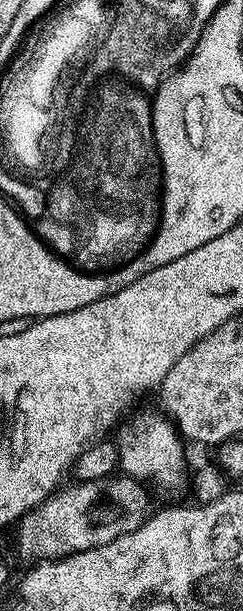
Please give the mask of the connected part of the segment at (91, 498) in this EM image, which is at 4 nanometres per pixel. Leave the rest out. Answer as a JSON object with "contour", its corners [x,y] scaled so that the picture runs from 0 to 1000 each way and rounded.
{"contour":[[[461,777],[428,787],[284,794],[230,800],[148,833],[78,848],[78,905],[111,921],[239,918],[354,899],[432,895],[432,889],[465,889],[465,882],[564,869],[626,831],[609,795],[551,781]]]}

